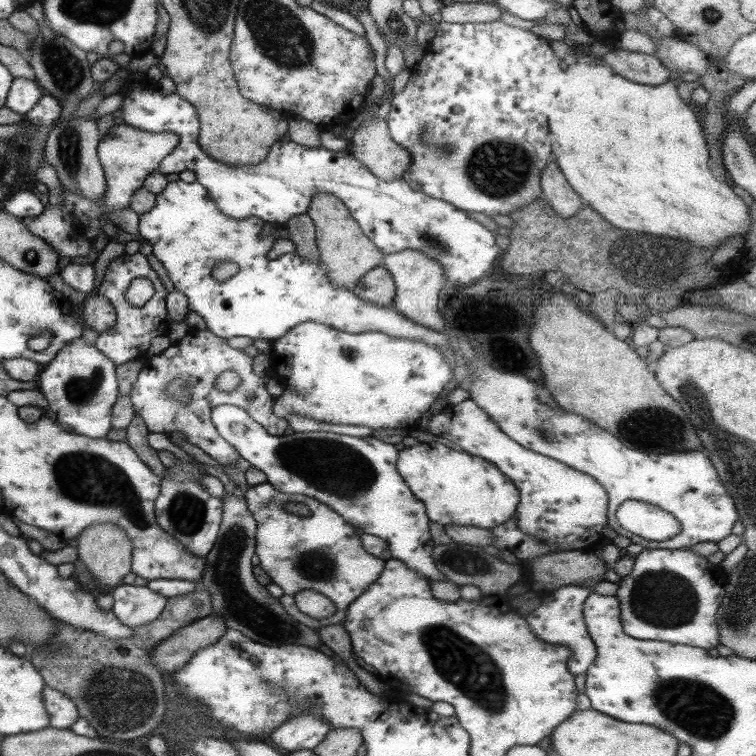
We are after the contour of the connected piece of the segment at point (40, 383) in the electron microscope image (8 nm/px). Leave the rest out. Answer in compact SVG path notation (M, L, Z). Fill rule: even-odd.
M75 337L65 343L55 353L55 356L41 367L36 378L37 389L44 396L47 402L49 414L55 414L55 422L61 426L69 426L73 433L79 433L91 438L105 439L110 428L110 414L118 398L116 383L116 364L113 364L99 349L93 344L86 343L82 337Z

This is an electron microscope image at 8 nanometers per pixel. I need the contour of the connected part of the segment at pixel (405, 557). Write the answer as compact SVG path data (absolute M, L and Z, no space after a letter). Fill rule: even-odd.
M219 405L210 414L218 435L227 441L237 454L252 468L265 474L266 482L277 492L299 494L313 498L328 506L353 528L361 528L365 534L376 536L387 544L391 559L401 560L410 569L420 572L427 580L445 581L446 578L435 568L430 550L435 546L429 536L424 504L417 500L396 470L399 450L391 444L375 438L351 438L333 432L298 432L292 435L271 436L244 410L233 405Z

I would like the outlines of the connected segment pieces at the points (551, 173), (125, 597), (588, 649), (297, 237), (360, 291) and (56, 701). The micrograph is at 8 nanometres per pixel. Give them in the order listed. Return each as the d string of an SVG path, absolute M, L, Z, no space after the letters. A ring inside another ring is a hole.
M553 158L546 162L540 172L540 190L540 200L549 204L556 216L569 218L583 208L583 202L569 187Z
M119 584L109 588L113 599L112 613L129 628L151 622L162 610L167 598L151 592L146 586Z
M561 586L555 592L549 592L541 606L527 616L528 625L538 639L547 644L566 646L570 650L570 671L574 676L585 674L589 664L595 660L595 645L587 634L582 617L582 606L589 590L582 586Z
M307 214L293 216L289 222L285 223L286 234L295 247L295 254L301 259L319 264L319 252L316 246L313 222Z
M377 265L359 278L351 292L365 302L392 308L395 287L389 271Z
M43 686L41 703L49 719L49 727L59 730L69 730L77 720L78 712L75 704L61 691L55 692L49 686Z

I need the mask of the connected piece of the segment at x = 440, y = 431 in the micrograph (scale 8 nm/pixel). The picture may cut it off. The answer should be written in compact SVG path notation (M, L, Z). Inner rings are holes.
M471 399L433 415L426 429L458 444L471 456L491 463L511 480L518 490L515 518L521 532L537 540L547 540L548 545L555 544L558 552L593 549L603 538L601 528L606 524L607 496L597 481L566 464L523 448L503 434L495 421Z

